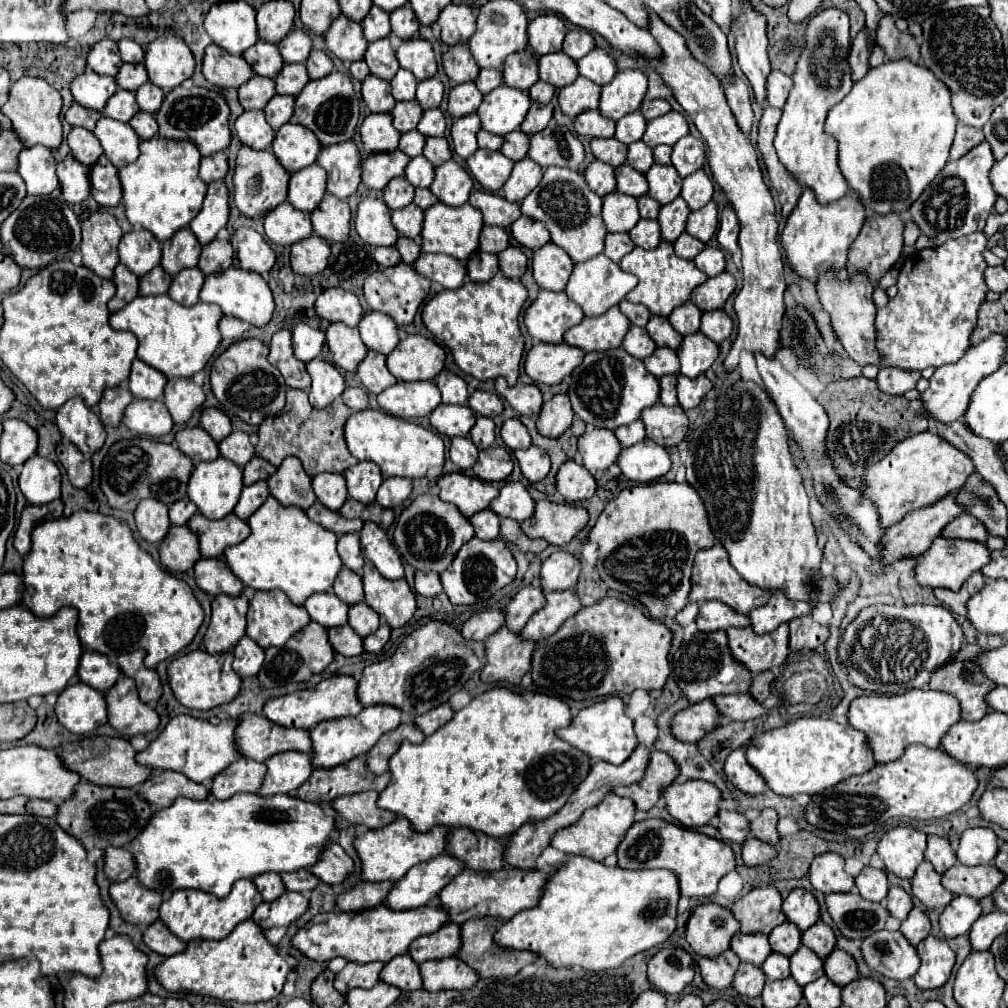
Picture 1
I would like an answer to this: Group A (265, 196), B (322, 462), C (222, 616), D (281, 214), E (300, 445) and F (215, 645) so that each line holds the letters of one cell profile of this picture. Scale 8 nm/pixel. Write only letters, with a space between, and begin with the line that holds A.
A
B E
C F
D

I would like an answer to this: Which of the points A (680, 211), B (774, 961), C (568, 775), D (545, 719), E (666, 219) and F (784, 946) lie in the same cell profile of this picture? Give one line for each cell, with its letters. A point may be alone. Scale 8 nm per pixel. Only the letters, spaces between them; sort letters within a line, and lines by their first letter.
A E
B
C D
F

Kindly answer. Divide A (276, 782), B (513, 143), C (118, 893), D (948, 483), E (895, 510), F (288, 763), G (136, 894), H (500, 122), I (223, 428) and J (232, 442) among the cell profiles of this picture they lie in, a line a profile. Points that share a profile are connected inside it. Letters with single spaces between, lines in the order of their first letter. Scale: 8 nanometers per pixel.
A F
B
C G
D E
H
I
J

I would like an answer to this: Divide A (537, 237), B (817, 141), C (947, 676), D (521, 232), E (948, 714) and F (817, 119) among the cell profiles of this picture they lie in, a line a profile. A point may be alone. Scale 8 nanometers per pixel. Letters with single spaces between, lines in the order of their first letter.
A D
B F
C
E

